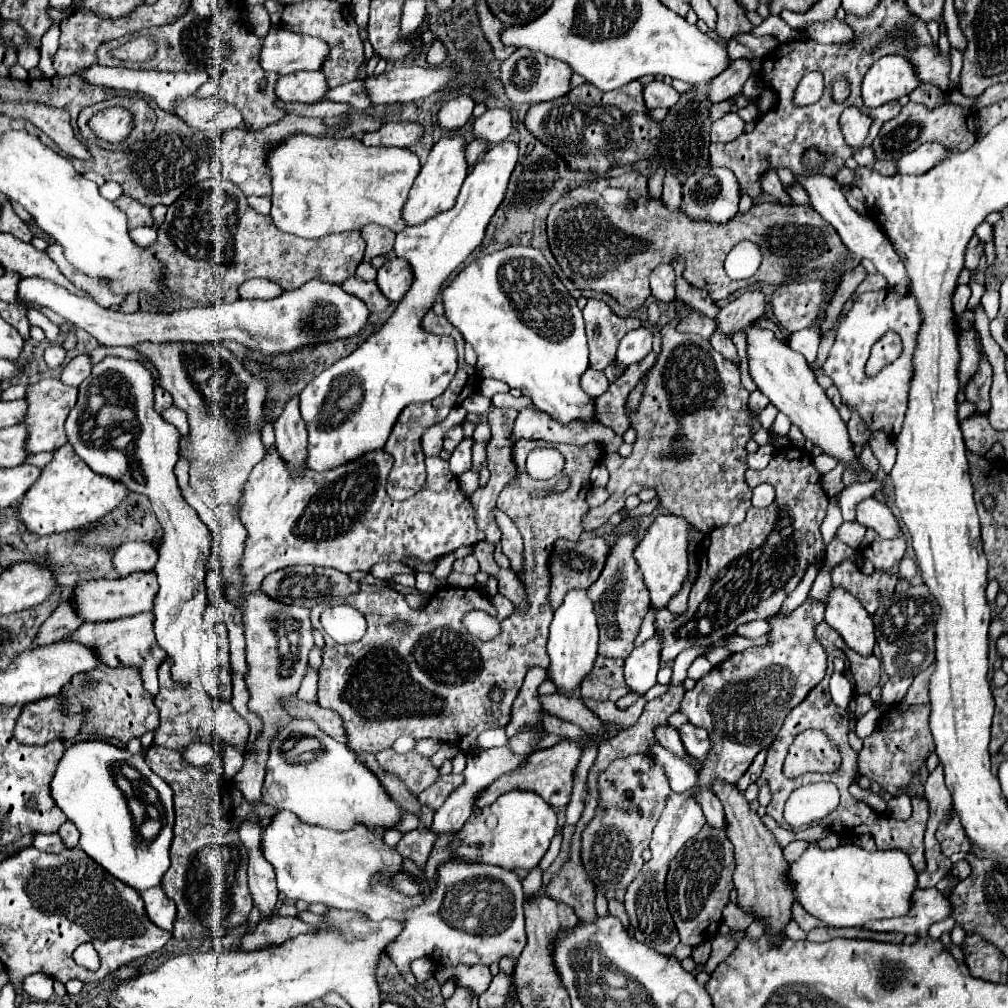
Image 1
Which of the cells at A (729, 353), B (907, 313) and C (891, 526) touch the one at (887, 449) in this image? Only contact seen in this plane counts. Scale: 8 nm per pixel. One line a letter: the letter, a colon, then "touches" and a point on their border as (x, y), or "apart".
A: apart
B: touches (884, 432)
C: apart

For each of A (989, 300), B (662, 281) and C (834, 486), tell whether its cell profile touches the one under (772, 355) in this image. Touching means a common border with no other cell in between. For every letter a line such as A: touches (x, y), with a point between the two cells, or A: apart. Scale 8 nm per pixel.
A: apart
B: apart
C: touches (843, 463)

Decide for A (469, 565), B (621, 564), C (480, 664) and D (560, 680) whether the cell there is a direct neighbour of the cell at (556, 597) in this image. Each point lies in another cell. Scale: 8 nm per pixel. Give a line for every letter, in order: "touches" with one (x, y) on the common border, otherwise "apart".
A: apart
B: touches (602, 567)
C: touches (549, 568)
D: touches (567, 592)

